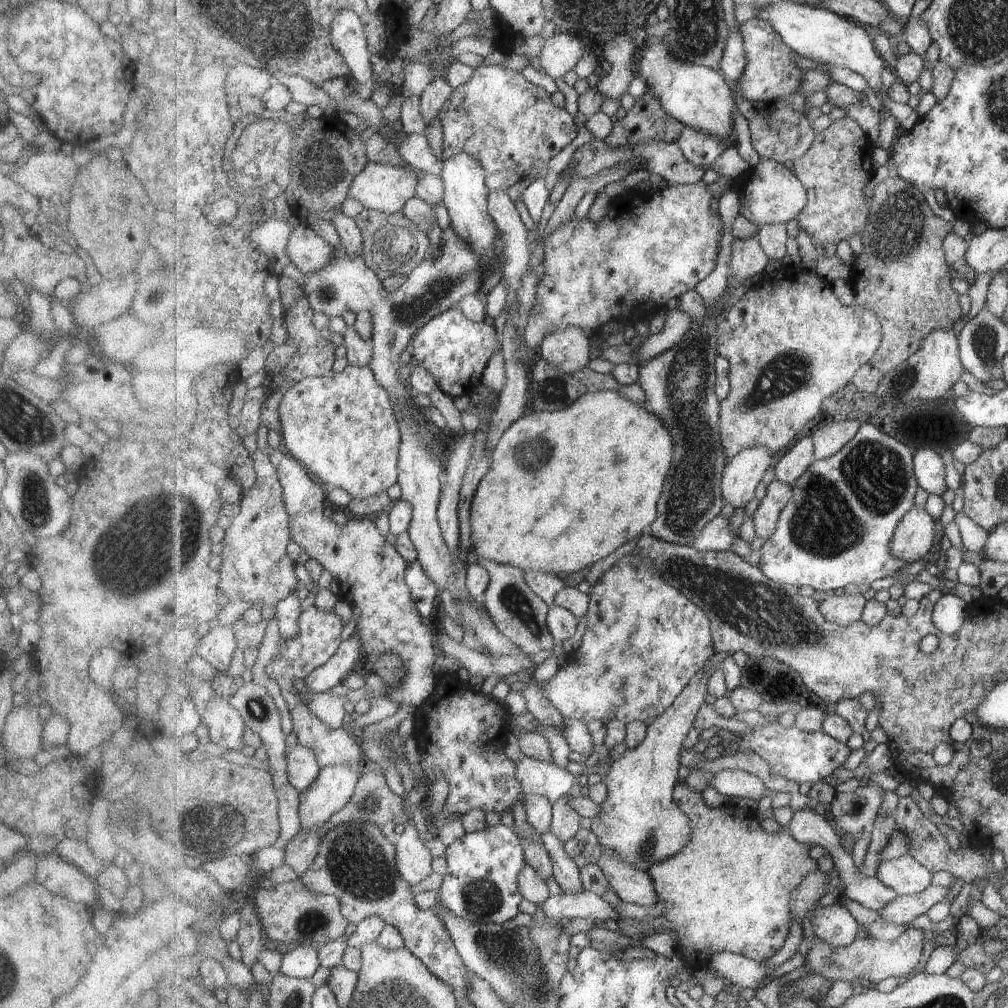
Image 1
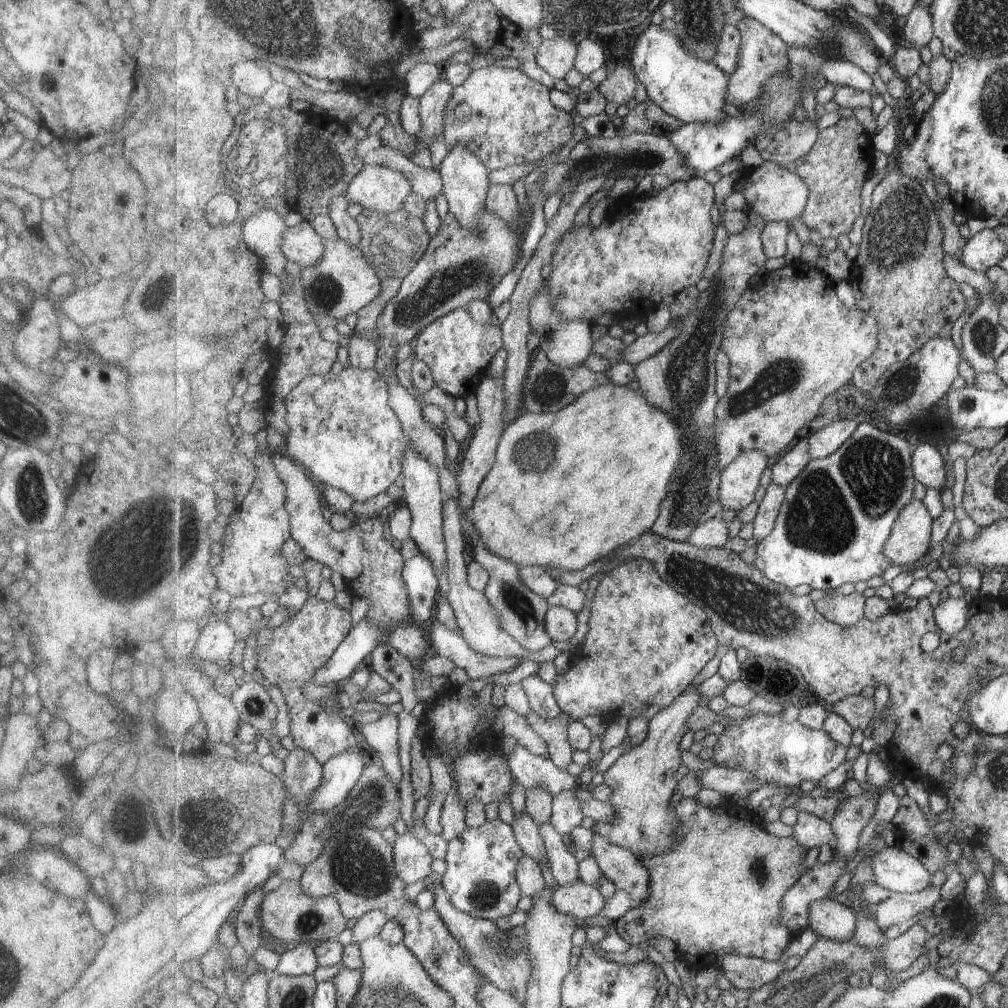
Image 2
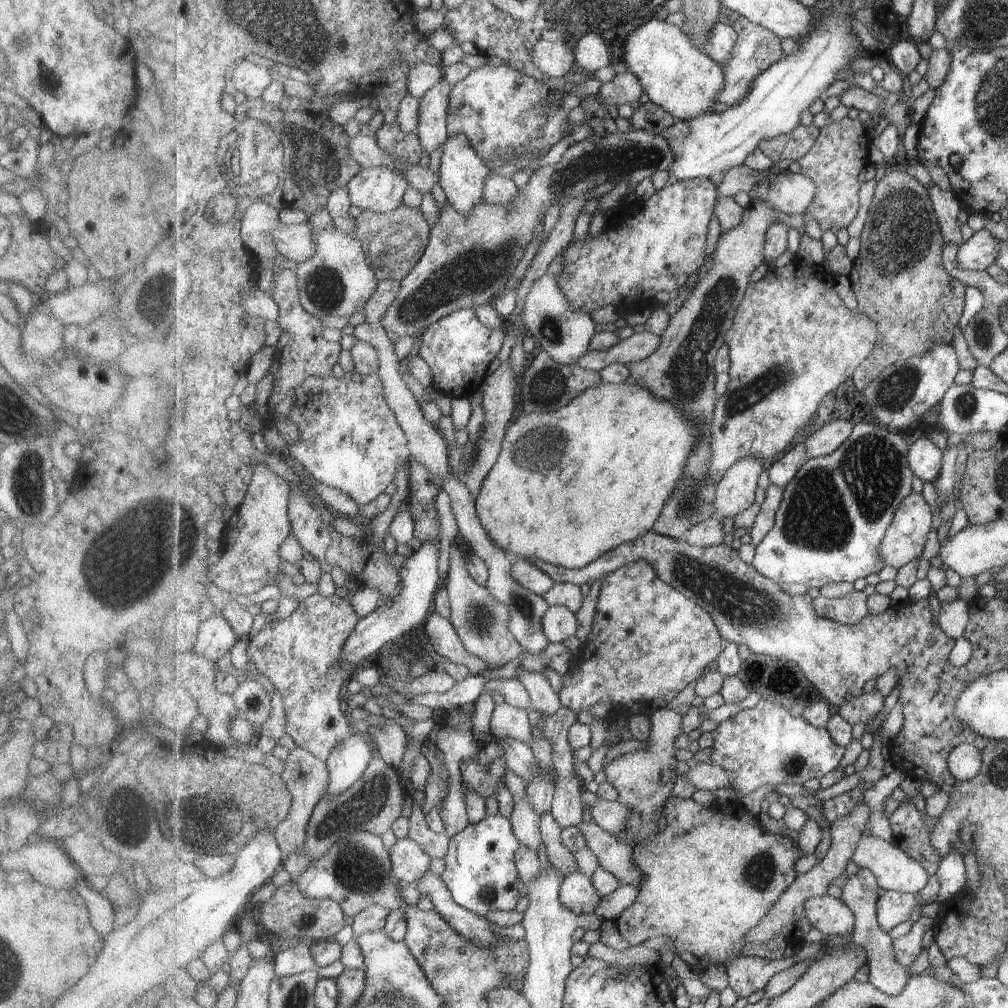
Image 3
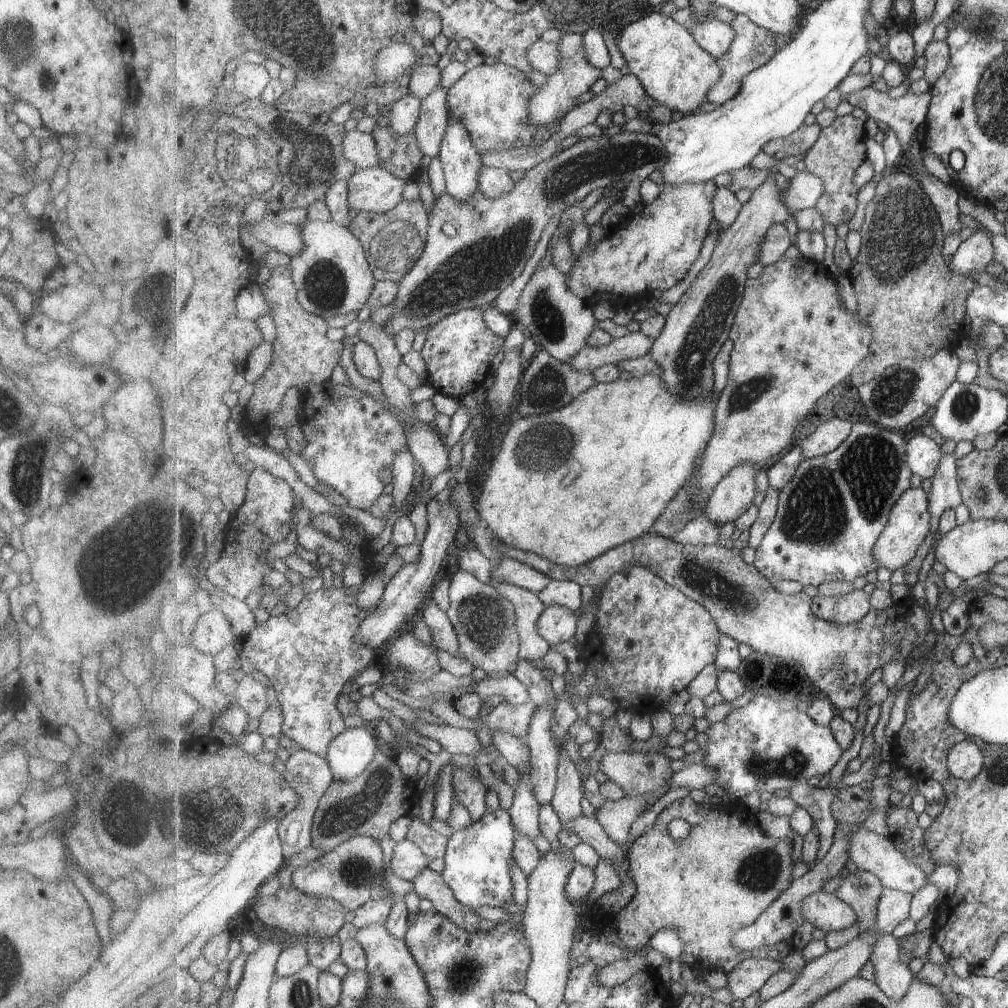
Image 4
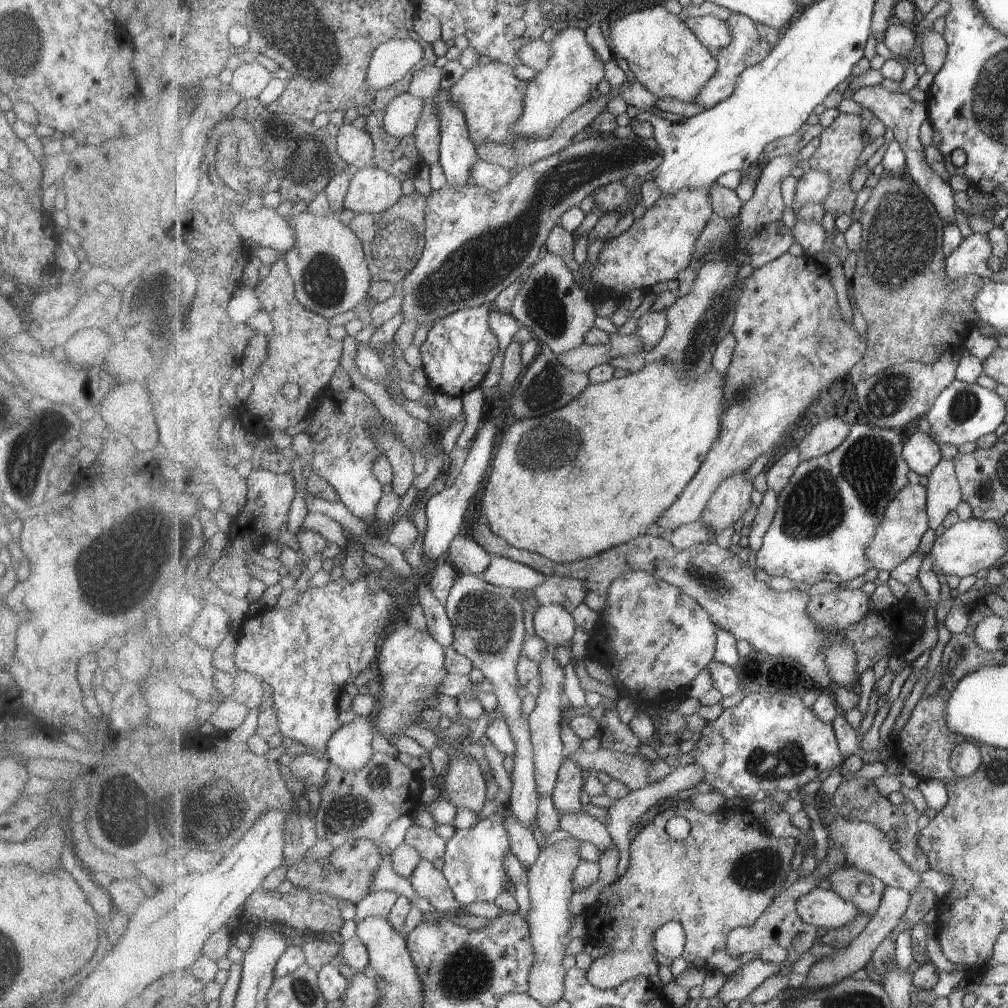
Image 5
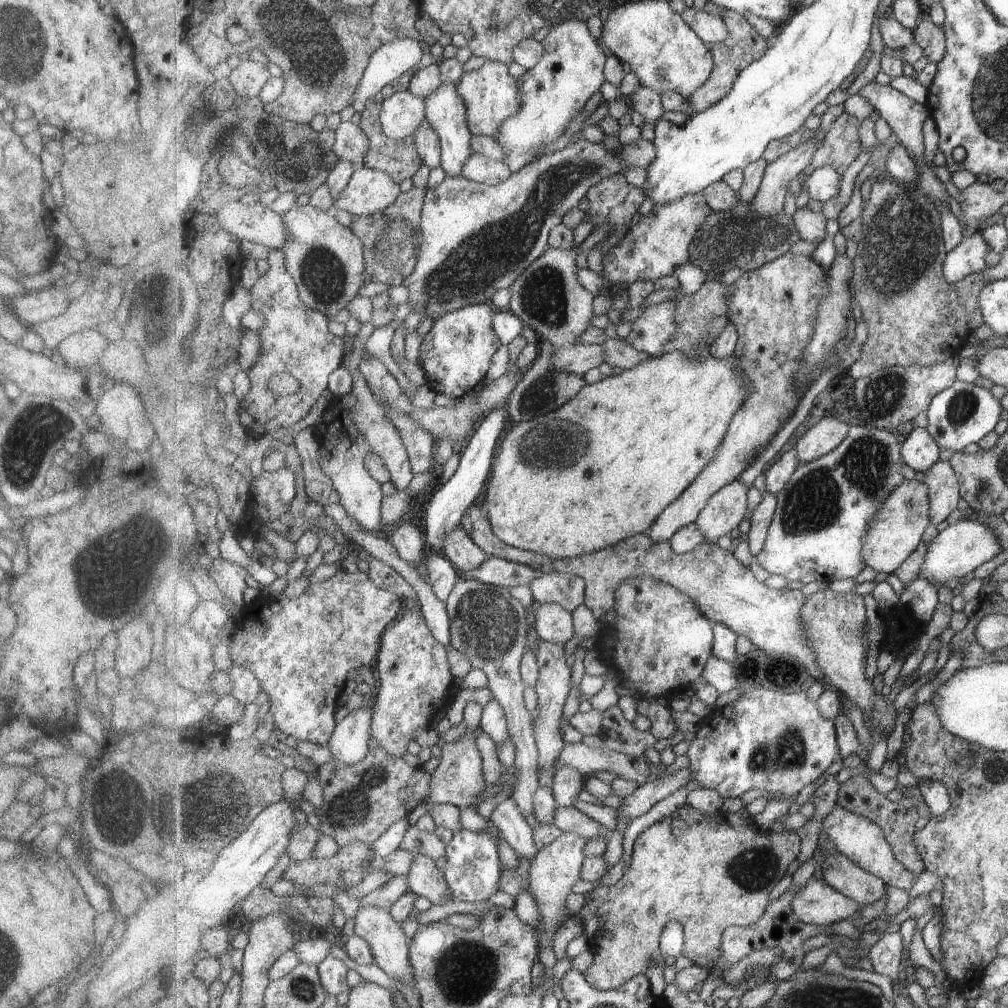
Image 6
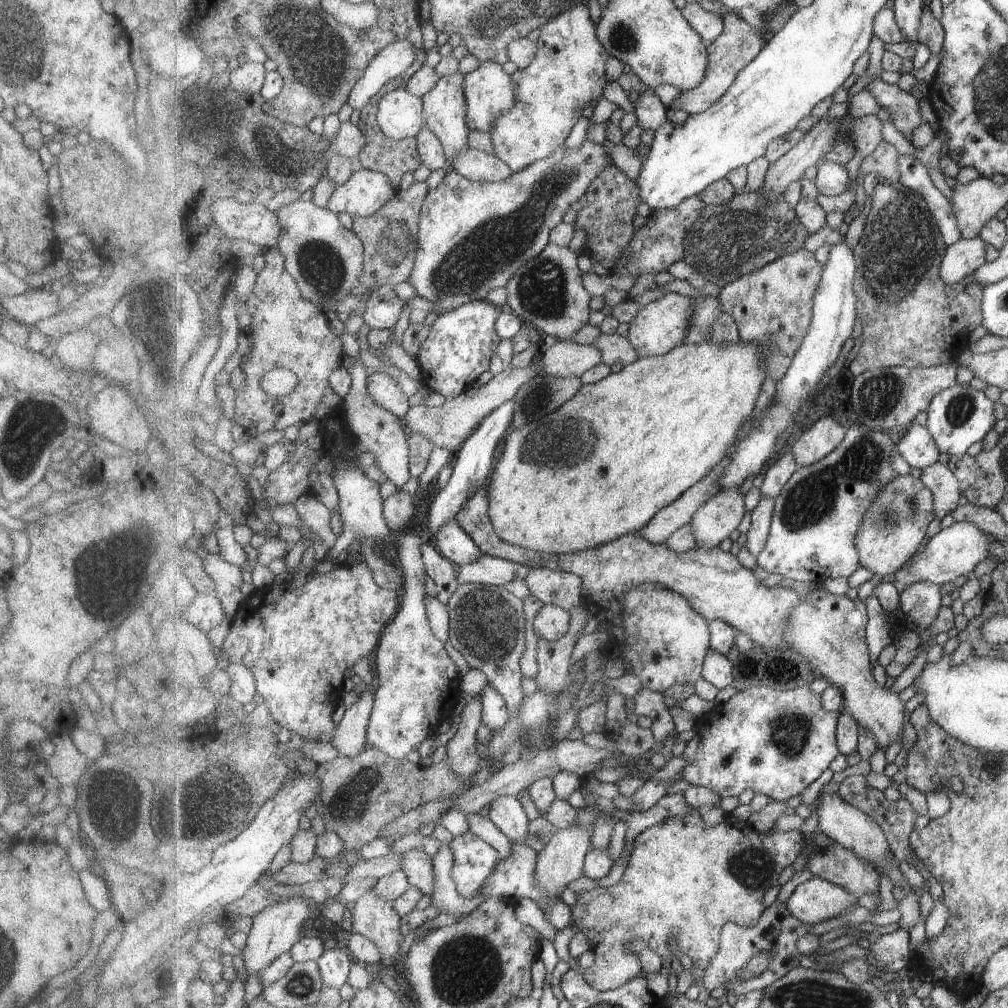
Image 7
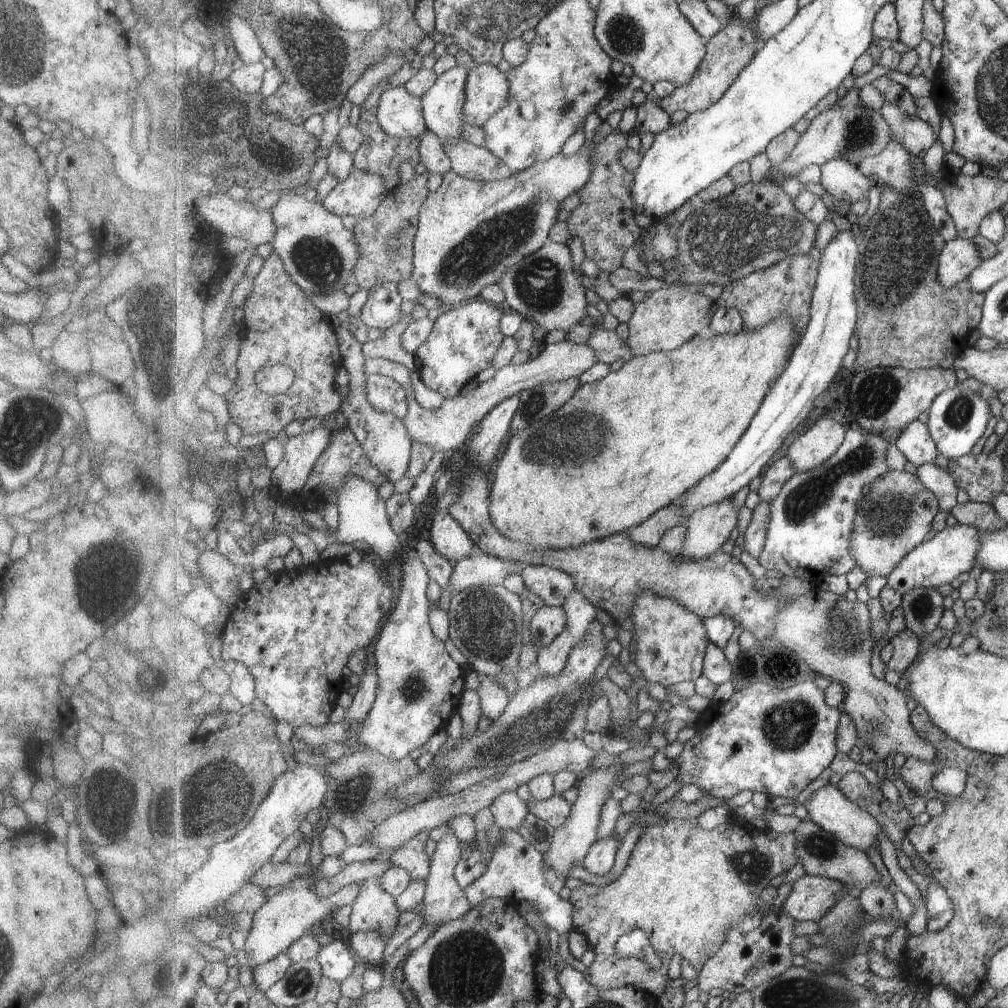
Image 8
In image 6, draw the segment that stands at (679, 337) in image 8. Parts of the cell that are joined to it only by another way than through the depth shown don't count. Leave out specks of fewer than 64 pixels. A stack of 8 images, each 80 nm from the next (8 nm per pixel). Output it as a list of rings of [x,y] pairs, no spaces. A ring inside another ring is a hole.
[[[677,297],[643,309],[632,324],[627,340],[637,351],[650,357],[664,354],[667,344],[677,336]]]

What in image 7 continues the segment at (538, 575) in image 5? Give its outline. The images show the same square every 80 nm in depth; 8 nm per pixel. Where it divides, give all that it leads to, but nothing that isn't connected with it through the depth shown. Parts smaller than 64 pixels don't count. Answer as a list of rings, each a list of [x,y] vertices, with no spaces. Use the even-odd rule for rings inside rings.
[[[490,555],[481,556],[479,560],[457,568],[461,586],[471,583],[505,586],[511,580],[525,580],[531,572],[529,566]]]

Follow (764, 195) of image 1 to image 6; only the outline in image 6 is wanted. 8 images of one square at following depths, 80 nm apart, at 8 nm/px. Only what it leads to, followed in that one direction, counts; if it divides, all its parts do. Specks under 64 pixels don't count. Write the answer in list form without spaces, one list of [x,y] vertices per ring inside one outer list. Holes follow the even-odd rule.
[[[831,166],[815,169],[811,176],[805,177],[802,188],[811,199],[827,202],[842,192],[842,175],[841,172],[837,172],[837,168]]]

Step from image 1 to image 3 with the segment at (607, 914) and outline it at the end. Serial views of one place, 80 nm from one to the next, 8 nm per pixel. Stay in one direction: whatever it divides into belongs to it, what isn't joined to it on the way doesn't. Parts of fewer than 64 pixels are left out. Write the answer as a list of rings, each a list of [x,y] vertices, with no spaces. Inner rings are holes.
[[[581,870],[567,876],[561,886],[561,901],[581,916],[592,916],[601,904],[601,898],[592,878],[583,874]]]

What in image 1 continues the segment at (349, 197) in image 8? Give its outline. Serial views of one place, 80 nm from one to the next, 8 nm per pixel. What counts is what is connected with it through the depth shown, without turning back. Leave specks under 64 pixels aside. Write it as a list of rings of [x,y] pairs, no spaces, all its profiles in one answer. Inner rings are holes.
[[[370,162],[353,180],[350,197],[359,200],[366,209],[396,214],[416,197],[417,186],[419,176],[411,168]]]

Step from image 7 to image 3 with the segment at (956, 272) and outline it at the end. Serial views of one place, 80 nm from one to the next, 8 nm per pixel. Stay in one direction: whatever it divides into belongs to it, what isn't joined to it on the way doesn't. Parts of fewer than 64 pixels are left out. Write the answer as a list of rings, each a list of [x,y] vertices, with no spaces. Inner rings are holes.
[[[985,228],[973,233],[957,254],[957,262],[963,270],[983,273],[996,264],[997,258],[999,258],[999,241]]]

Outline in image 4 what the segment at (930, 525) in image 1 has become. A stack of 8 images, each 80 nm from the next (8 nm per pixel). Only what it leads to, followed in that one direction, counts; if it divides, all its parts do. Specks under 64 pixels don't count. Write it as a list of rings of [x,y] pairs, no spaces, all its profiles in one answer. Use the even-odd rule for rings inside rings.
[[[909,488],[904,496],[893,506],[889,514],[888,527],[881,534],[880,540],[877,540],[876,548],[873,550],[873,556],[876,557],[880,566],[889,569],[891,572],[906,566],[907,562],[915,558],[915,552],[921,548],[925,542],[925,537],[931,532],[931,512],[929,512],[929,500],[927,492],[921,488]]]

